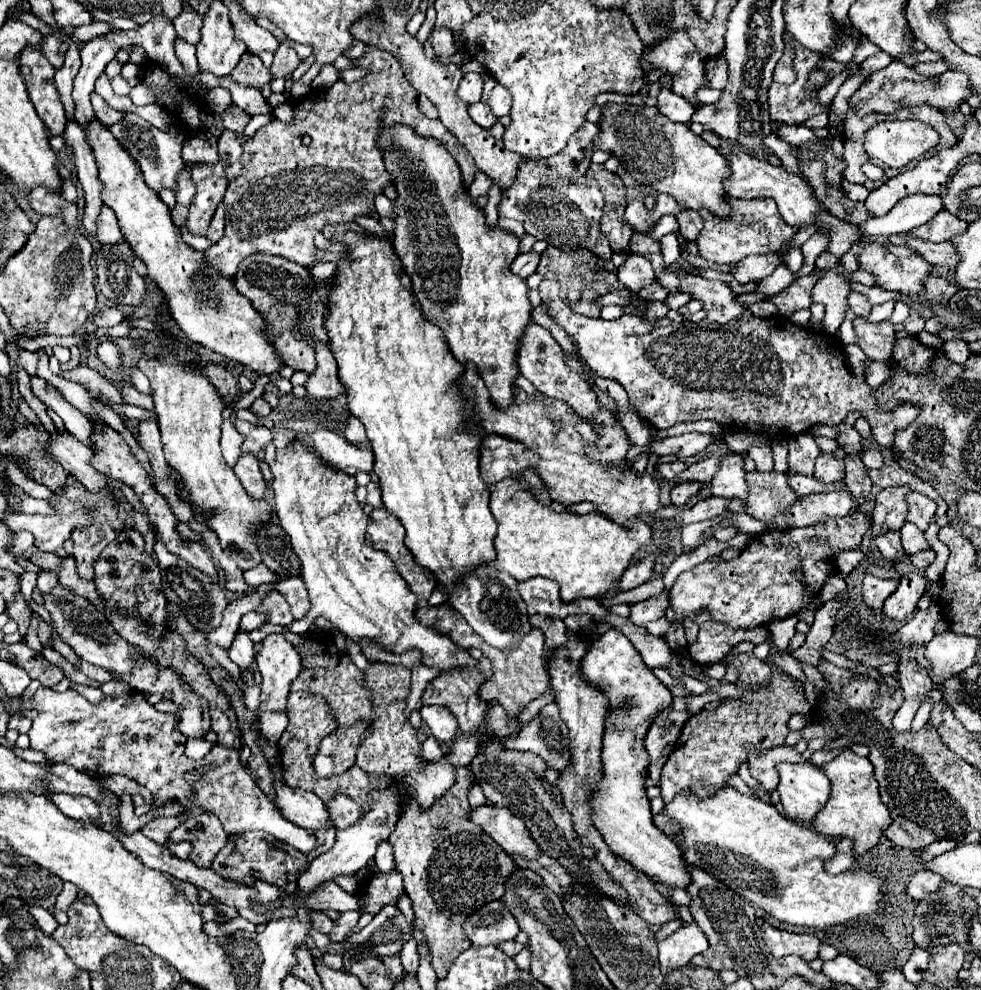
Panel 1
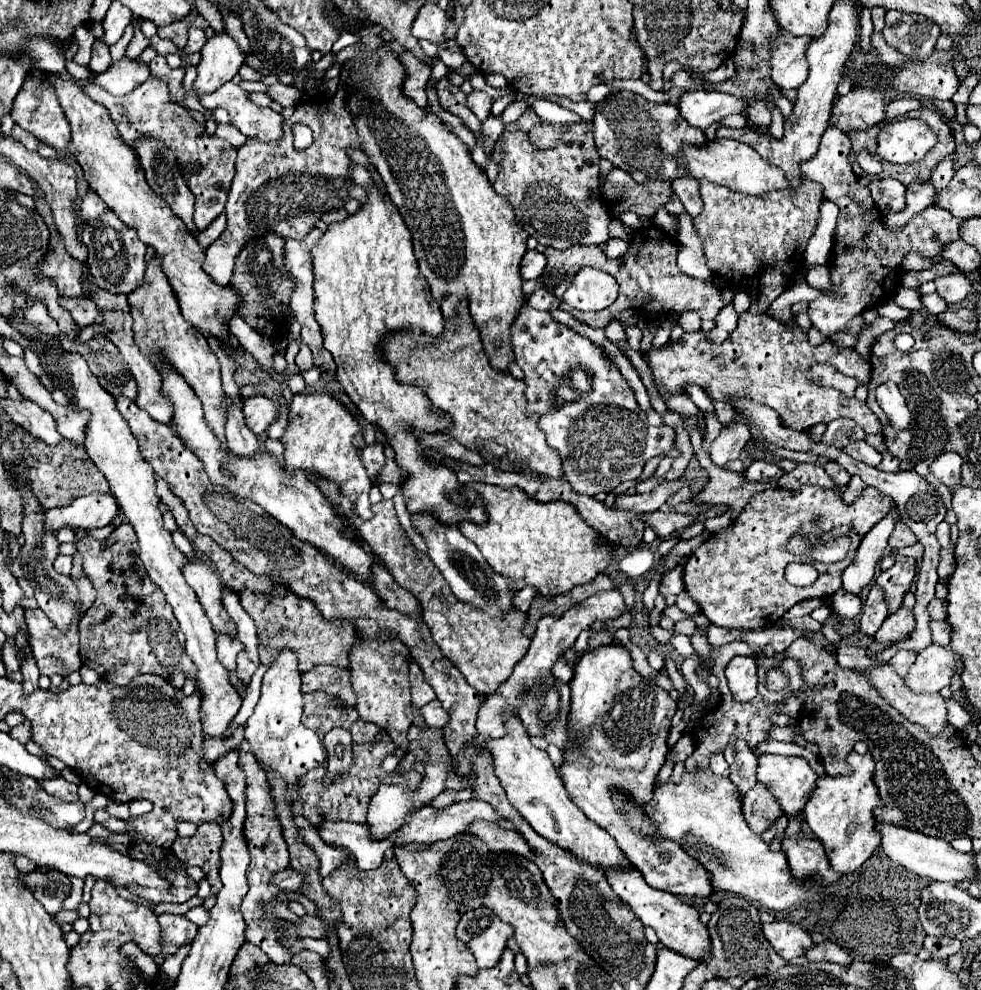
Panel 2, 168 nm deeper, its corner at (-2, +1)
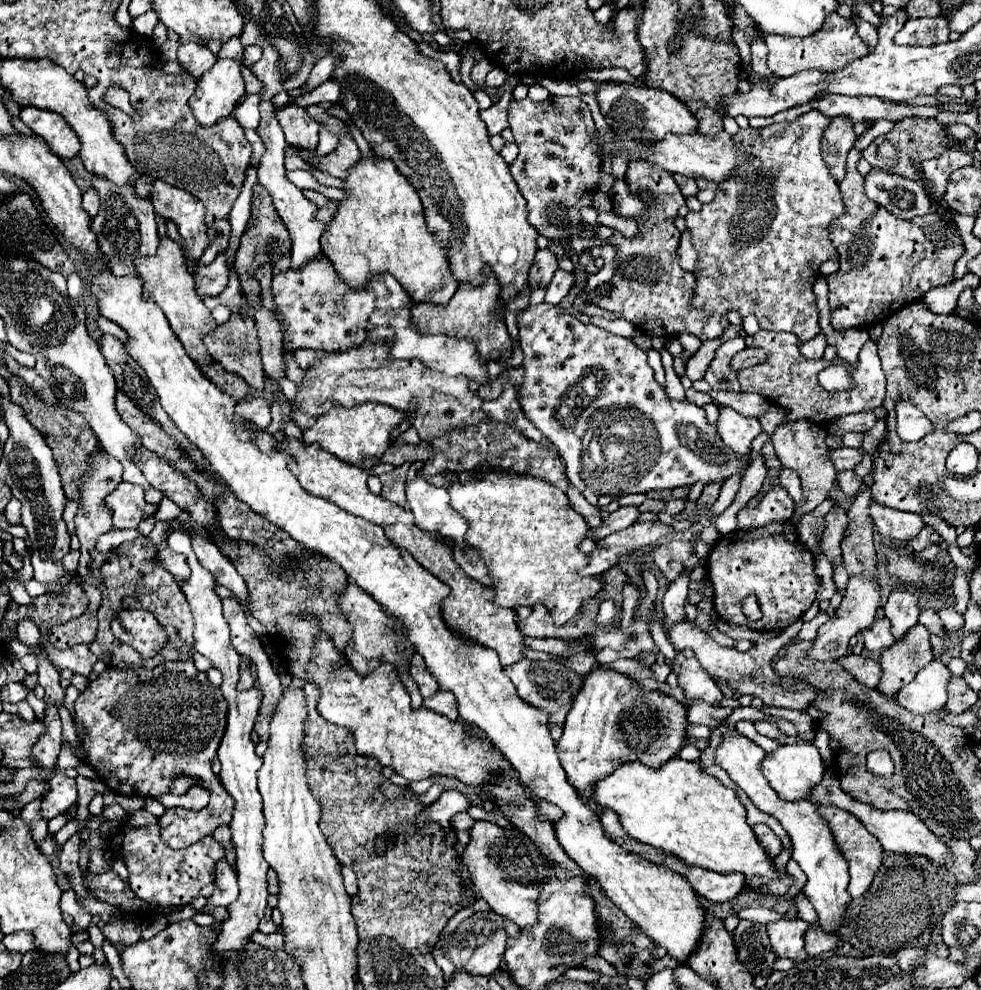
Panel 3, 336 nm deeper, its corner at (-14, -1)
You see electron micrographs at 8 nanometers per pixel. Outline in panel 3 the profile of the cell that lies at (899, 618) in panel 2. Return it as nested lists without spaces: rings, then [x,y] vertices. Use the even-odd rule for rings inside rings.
[[[915,625],[907,631],[903,641],[891,645],[881,653],[879,663],[883,669],[877,691],[885,697],[893,697],[905,683],[913,681],[915,675],[933,659],[929,631],[923,625]]]

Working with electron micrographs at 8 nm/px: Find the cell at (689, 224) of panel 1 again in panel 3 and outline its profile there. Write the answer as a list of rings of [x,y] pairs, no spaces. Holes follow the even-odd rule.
[[[699,177],[699,179],[697,179],[697,187],[699,187],[697,199],[699,199],[701,203],[709,203],[709,201],[713,199],[713,195],[715,195],[715,187],[717,187],[717,183]]]

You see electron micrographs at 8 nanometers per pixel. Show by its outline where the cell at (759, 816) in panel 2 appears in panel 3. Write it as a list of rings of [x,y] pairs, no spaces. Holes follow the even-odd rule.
[[[765,823],[755,825],[755,827],[753,827],[753,831],[755,831],[757,841],[763,845],[765,853],[769,853],[769,857],[771,857],[771,859],[775,859],[775,857],[783,851],[783,845],[781,845],[779,837],[777,837],[777,835],[775,835],[775,833],[765,825]]]

